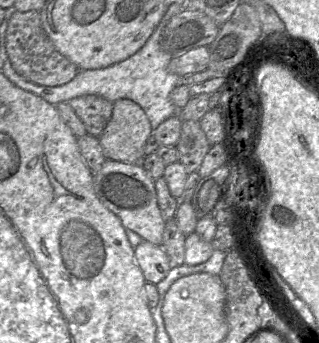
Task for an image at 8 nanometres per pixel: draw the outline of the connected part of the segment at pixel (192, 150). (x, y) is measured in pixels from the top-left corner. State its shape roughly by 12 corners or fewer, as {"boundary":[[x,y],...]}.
{"boundary":[[199,120],[182,122],[176,145],[187,174],[198,172],[211,145]]}

